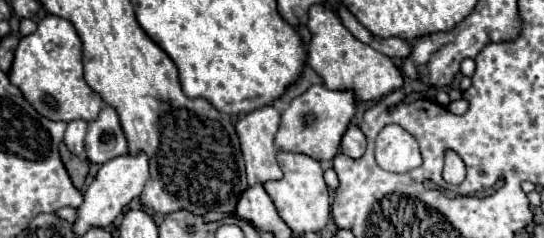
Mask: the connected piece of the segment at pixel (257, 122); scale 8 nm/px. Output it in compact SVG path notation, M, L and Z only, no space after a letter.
M263 107L253 113L241 115L237 121L237 135L241 141L243 159L247 165L249 185L263 185L283 177L277 165L277 147L273 143L279 127L279 111Z

